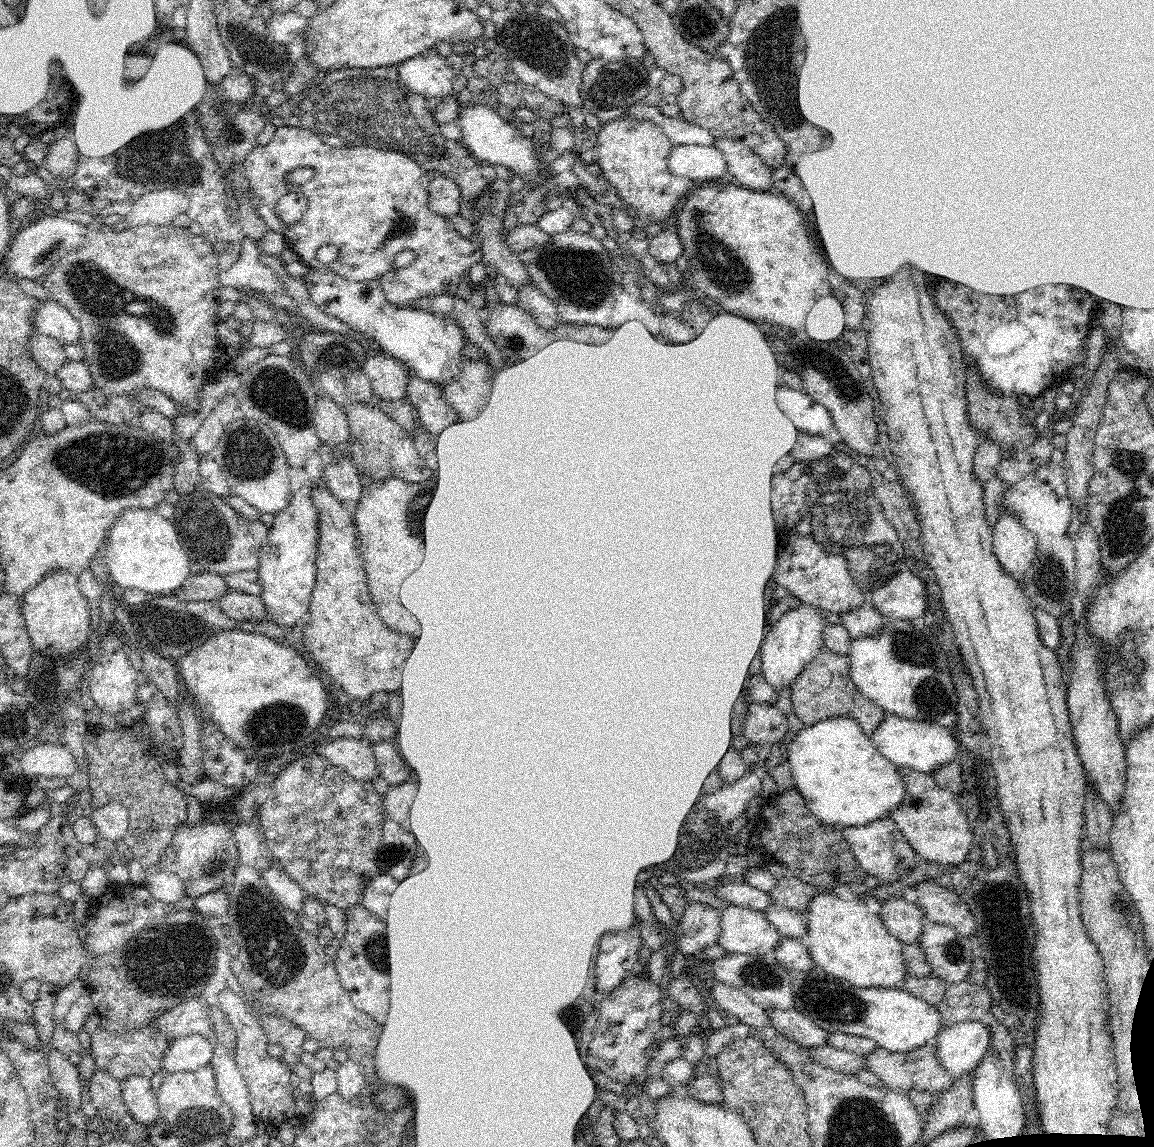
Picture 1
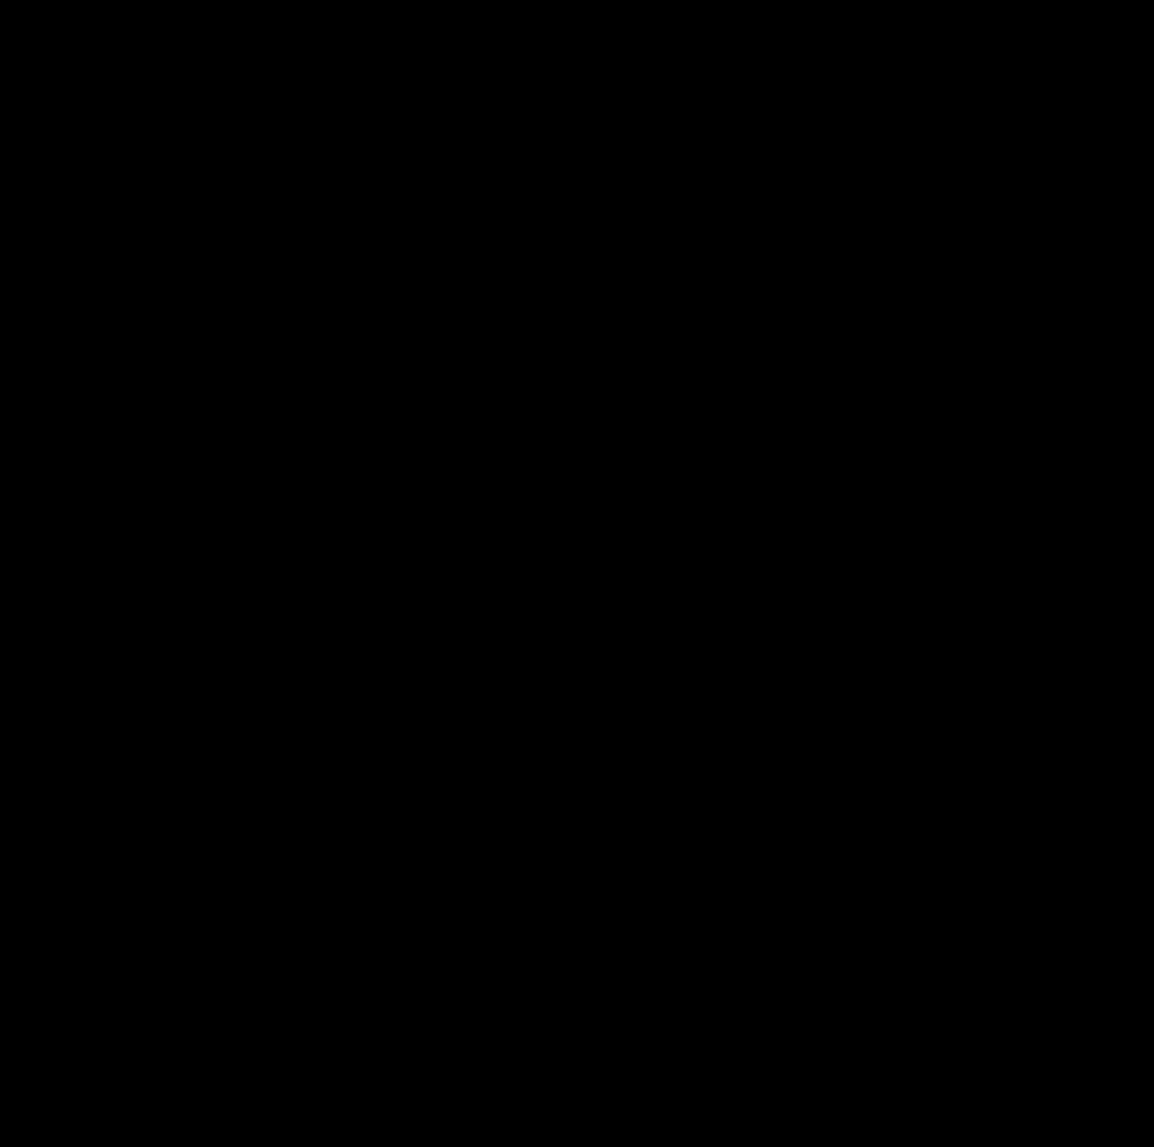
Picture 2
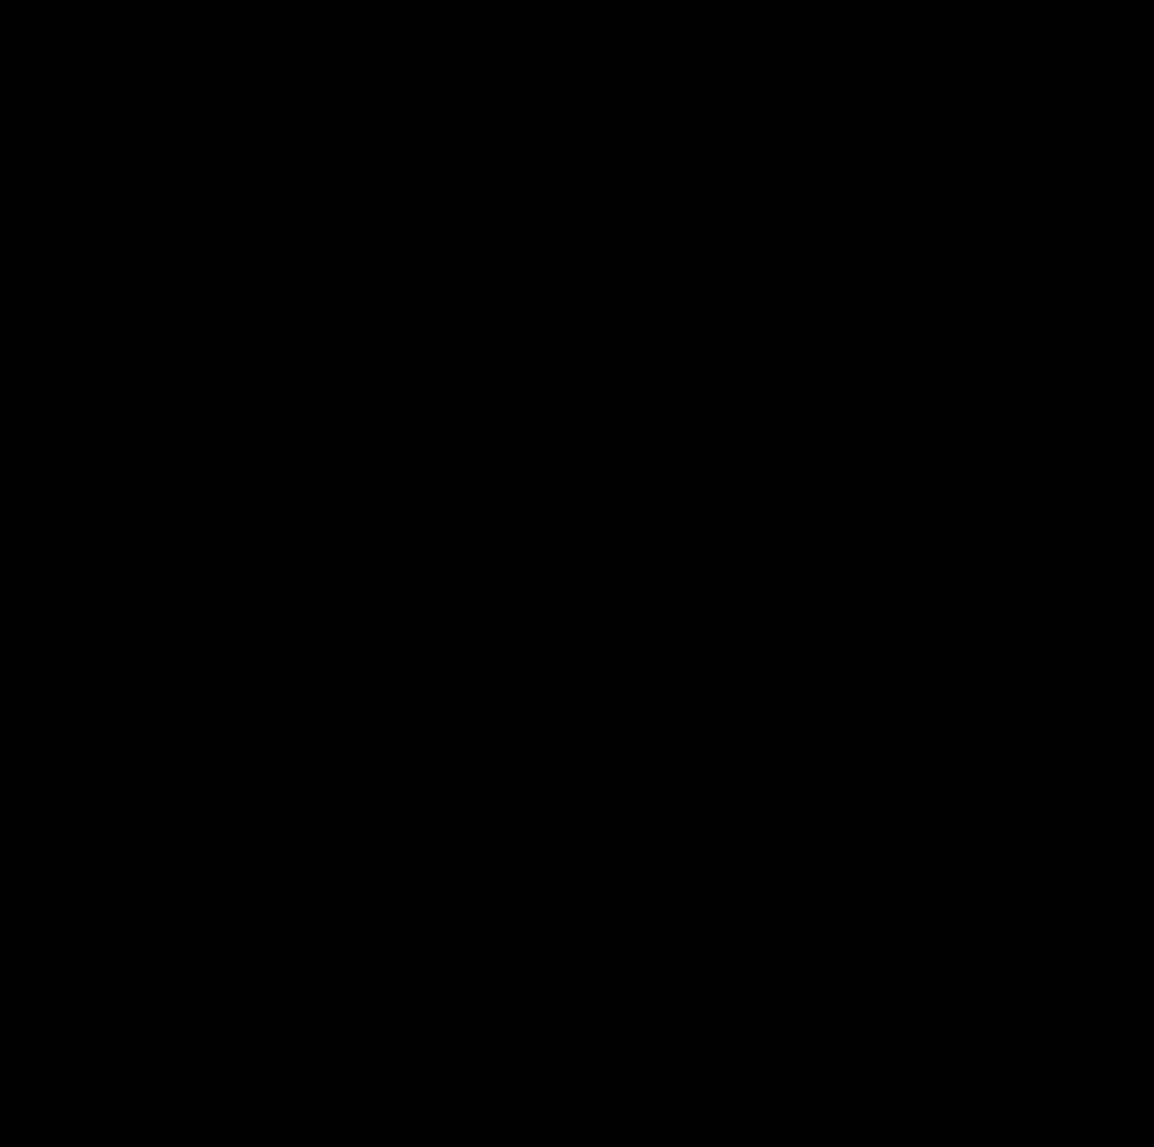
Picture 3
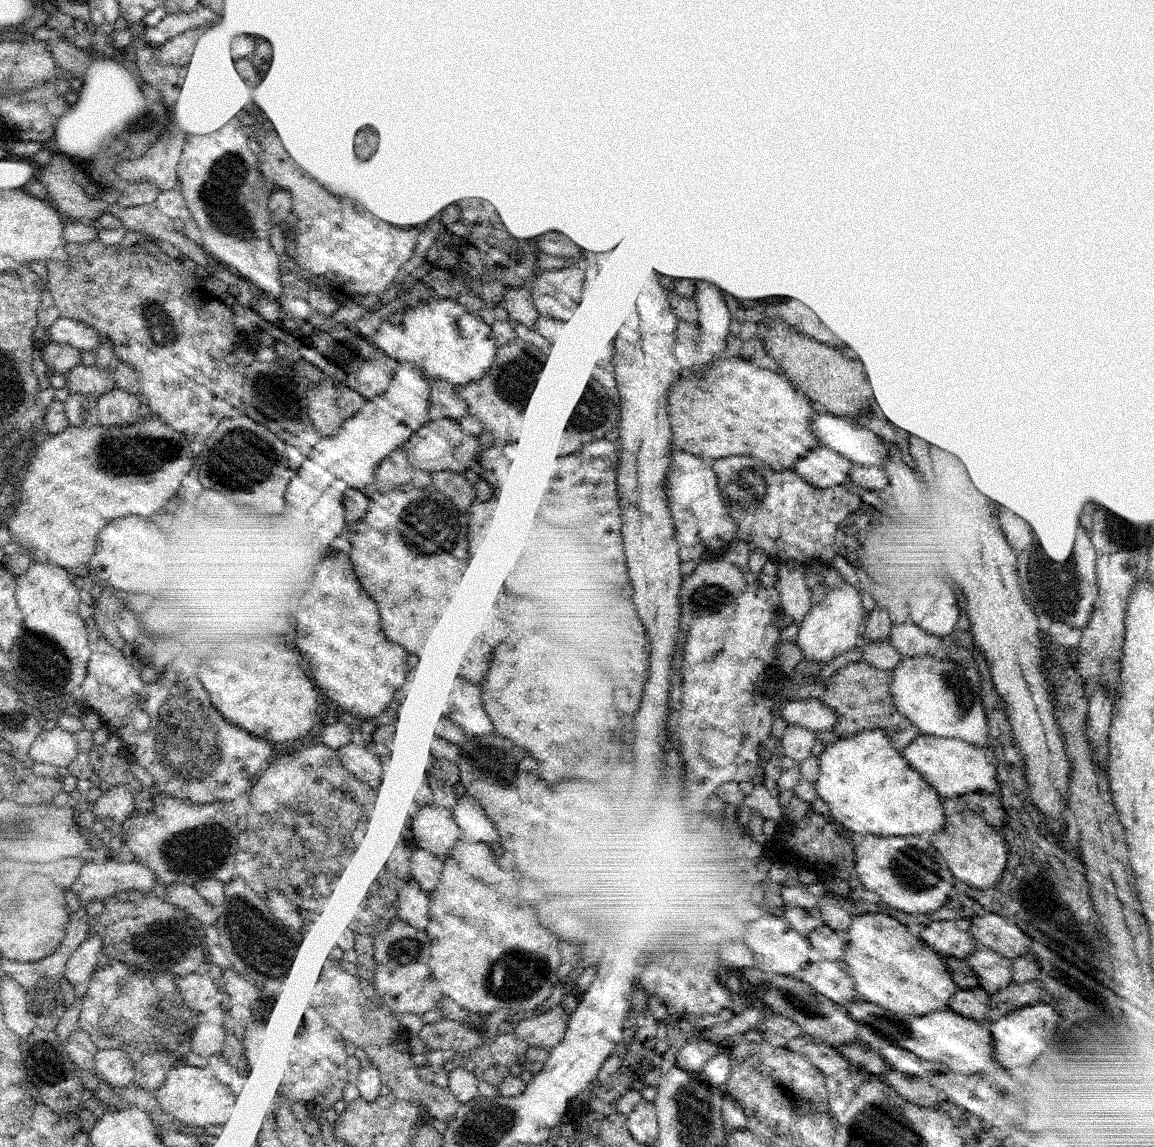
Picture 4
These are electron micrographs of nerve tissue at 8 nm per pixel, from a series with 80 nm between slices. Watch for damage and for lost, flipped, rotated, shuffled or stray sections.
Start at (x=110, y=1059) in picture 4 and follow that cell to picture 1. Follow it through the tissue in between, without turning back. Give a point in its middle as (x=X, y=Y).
(x=140, y=1098)

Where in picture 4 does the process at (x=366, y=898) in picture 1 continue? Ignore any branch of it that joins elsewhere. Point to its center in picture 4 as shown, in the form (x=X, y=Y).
(x=414, y=906)

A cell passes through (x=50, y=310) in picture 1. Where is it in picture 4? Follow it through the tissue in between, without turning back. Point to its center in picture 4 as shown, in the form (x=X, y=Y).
(x=65, y=331)

